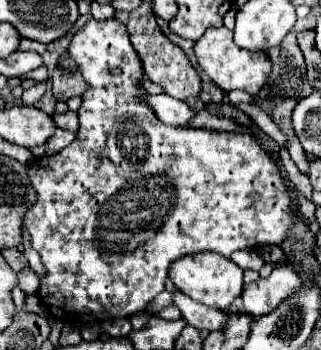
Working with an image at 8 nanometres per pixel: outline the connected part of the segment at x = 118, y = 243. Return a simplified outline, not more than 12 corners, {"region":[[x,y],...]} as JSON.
{"region":[[116,17],[80,131],[28,163],[56,319],[144,311],[184,255],[280,245],[248,133],[166,127]]}

